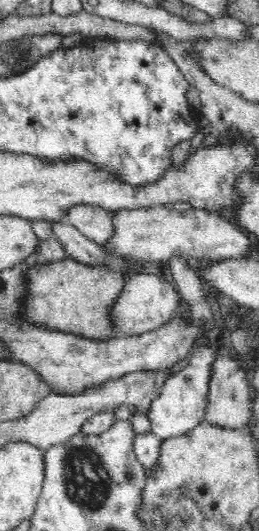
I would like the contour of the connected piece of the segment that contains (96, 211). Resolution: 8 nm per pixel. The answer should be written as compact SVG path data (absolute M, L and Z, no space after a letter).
M77 205L69 209L66 221L98 244L107 243L115 233L114 213L95 205Z

